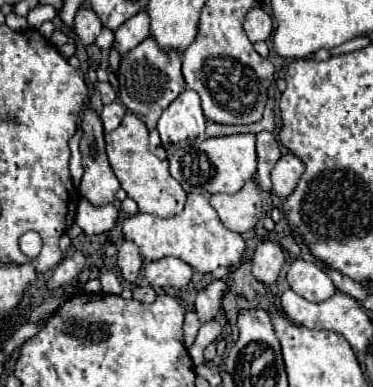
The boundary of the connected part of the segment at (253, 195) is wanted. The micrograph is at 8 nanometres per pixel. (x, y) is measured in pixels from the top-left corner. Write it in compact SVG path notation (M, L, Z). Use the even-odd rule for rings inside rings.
M251 180L237 194L213 194L211 206L217 210L223 226L239 234L249 232L263 218L259 188Z

